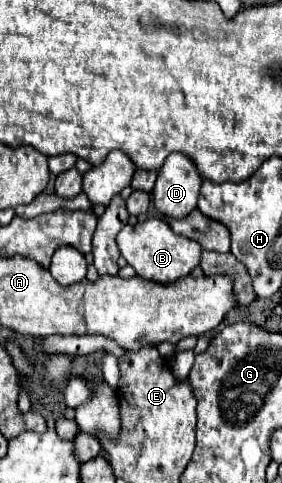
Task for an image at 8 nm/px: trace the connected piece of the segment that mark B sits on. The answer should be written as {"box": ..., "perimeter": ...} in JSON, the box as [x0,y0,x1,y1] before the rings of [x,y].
{"box":[117,217,203,285],"perimeter":[[[151,217],[137,225],[125,225],[117,235],[117,245],[123,259],[135,269],[135,273],[141,279],[163,283],[163,285],[173,283],[189,275],[195,267],[199,267],[201,251],[203,251],[201,245],[197,245],[197,241],[177,235],[165,219],[157,219],[157,217]]]}

